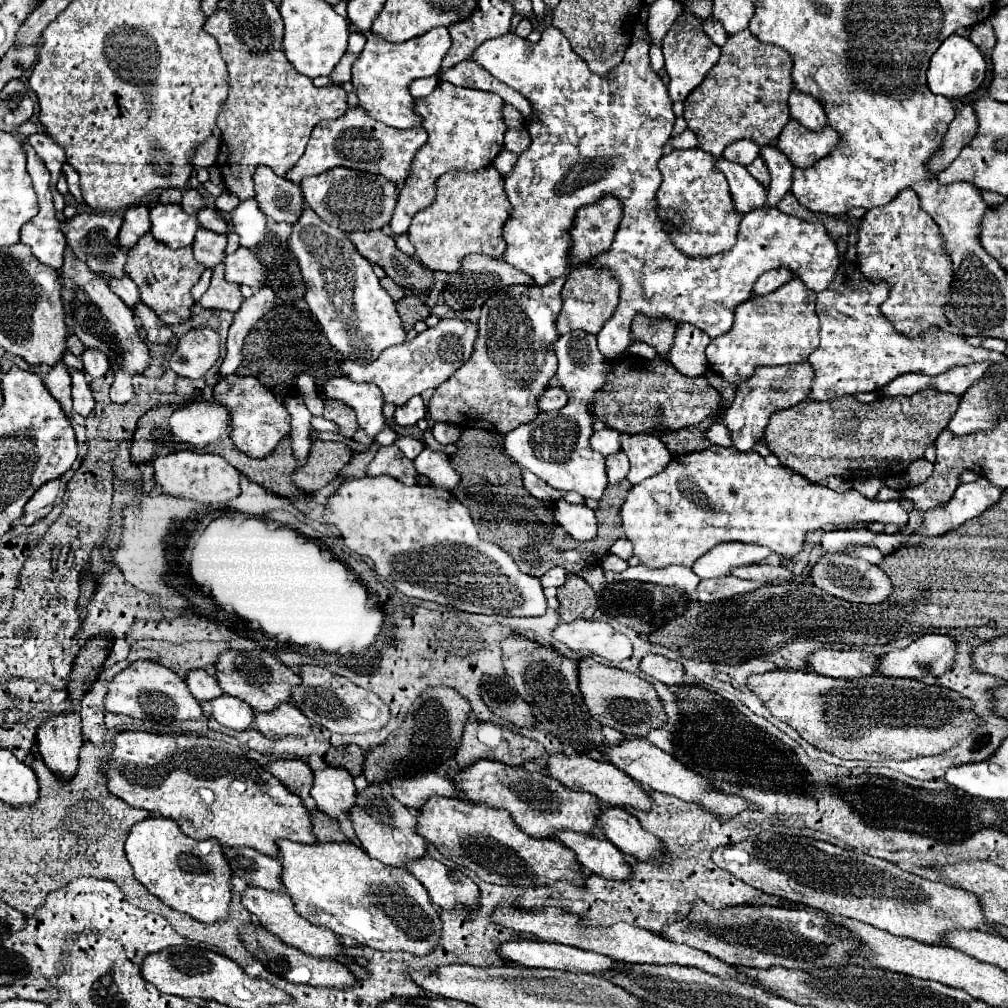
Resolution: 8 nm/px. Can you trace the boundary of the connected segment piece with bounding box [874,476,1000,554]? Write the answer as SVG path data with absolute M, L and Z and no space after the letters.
M978 478L976 482L972 484L960 484L952 496L952 500L946 504L946 508L932 508L928 510L922 518L918 518L918 512L912 510L910 512L910 522L900 530L900 534L886 534L881 533L875 540L874 546L882 552L882 554L892 554L894 550L898 548L916 546L920 544L921 537L924 536L938 536L948 532L948 530L954 530L958 526L962 526L966 520L970 518L976 518L980 516L988 506L992 506L994 502L1000 500L1000 488L996 488L992 482L988 482L986 478Z

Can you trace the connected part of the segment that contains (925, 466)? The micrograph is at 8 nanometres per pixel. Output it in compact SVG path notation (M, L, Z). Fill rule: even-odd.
M924 458L912 462L910 468L908 468L908 484L914 486L914 484L924 482L924 480L932 474L932 470L934 470L934 464L930 464L930 462L924 460Z

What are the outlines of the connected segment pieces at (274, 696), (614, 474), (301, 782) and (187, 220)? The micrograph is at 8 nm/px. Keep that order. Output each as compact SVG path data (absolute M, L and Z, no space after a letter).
M254 648L246 652L226 650L218 656L214 668L216 668L216 680L224 690L224 694L244 700L256 712L272 712L278 704L288 702L292 688L300 684L300 678L296 672L292 672L276 656L272 656L262 648Z
M618 452L618 454L612 454L606 458L606 472L608 472L608 482L610 484L620 484L626 474L628 474L628 460L626 460L626 454L624 452Z
M274 760L268 764L268 770L296 796L306 800L312 788L312 770L302 760Z
M156 204L150 208L150 232L158 242L170 248L190 246L198 230L198 220L194 214L186 214L176 204Z

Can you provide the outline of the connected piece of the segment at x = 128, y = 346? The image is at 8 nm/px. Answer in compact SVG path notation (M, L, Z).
M70 248L64 252L64 264L62 264L62 304L66 312L66 326L70 326L70 332L74 332L80 342L88 348L98 348L110 358L110 366L114 370L114 384L110 386L110 398L112 402L126 404L132 394L132 376L144 372L144 368L150 364L150 352L146 344L138 338L138 328L134 324L132 310L124 304L122 298L118 298L102 276L90 272L90 268L74 256Z

